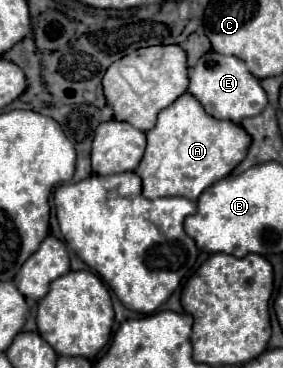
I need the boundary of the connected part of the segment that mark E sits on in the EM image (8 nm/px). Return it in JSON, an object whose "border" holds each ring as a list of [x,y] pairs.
{"border":[[[213,50],[201,56],[195,68],[189,72],[189,92],[203,104],[207,114],[233,122],[255,116],[267,106],[267,94],[261,88],[259,78],[247,70],[245,62],[237,56],[223,56]]]}

